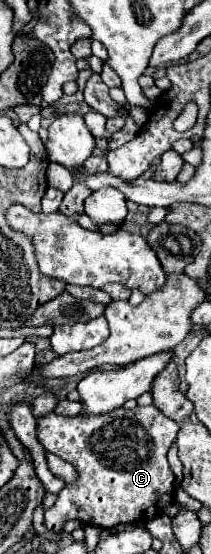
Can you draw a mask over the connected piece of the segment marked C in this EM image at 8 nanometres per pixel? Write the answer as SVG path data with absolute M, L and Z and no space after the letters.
M153 404L133 410L117 408L99 416L51 414L41 418L37 422L39 442L79 472L79 482L65 486L55 506L45 510L45 526L63 532L67 520L79 520L87 526L113 528L119 524L145 524L163 514L175 502L175 476L167 462L167 450L177 432L179 424Z

